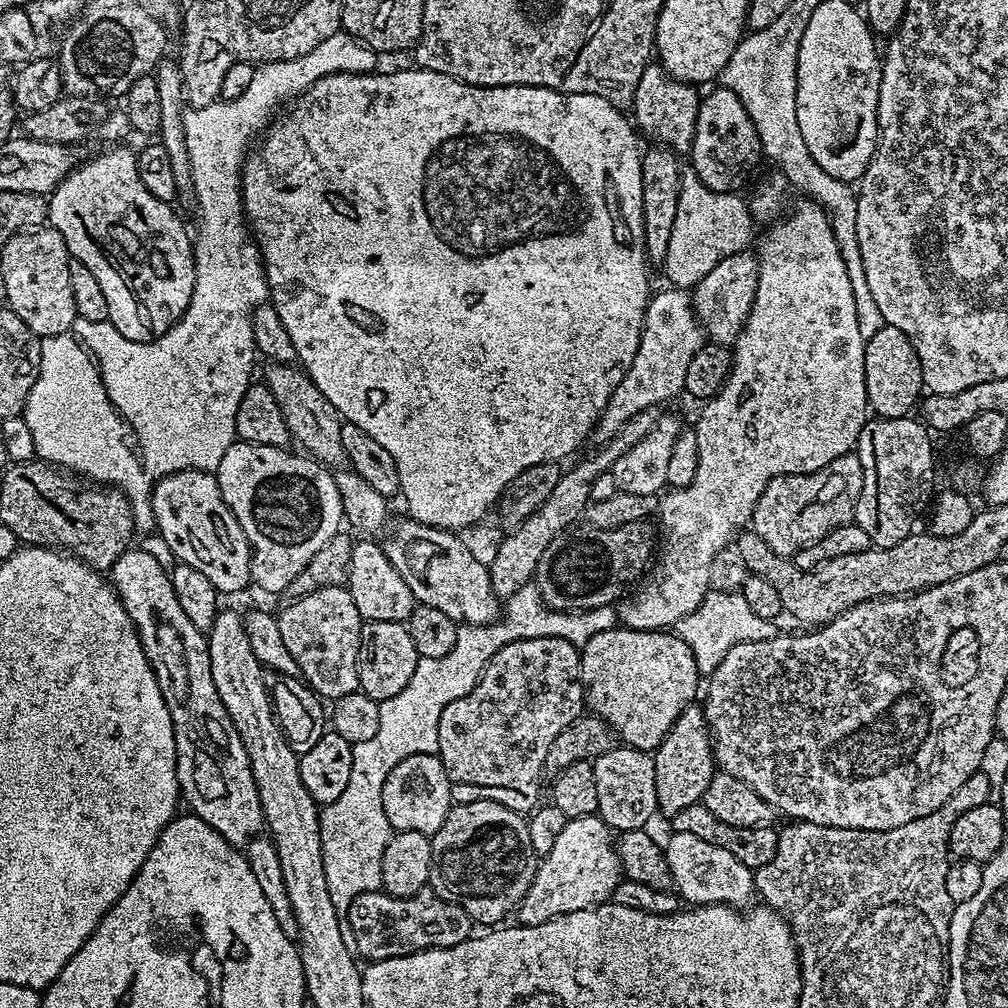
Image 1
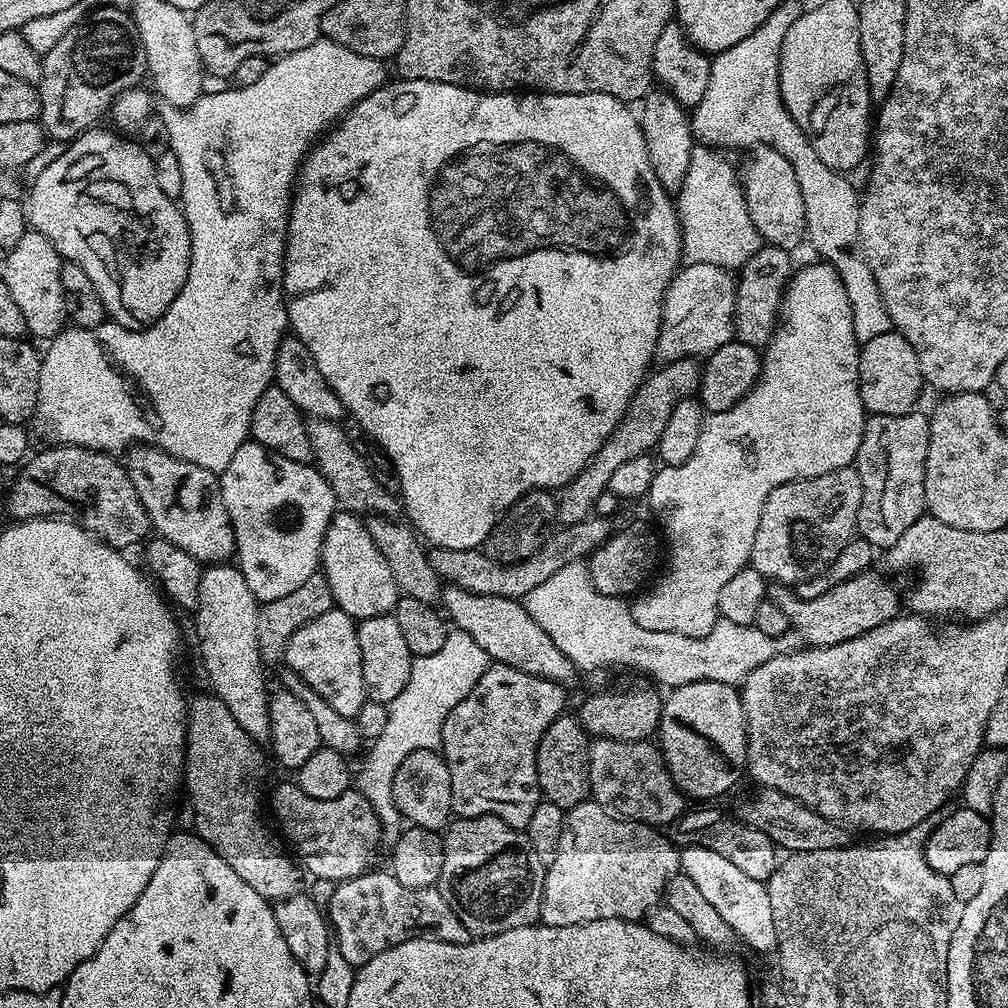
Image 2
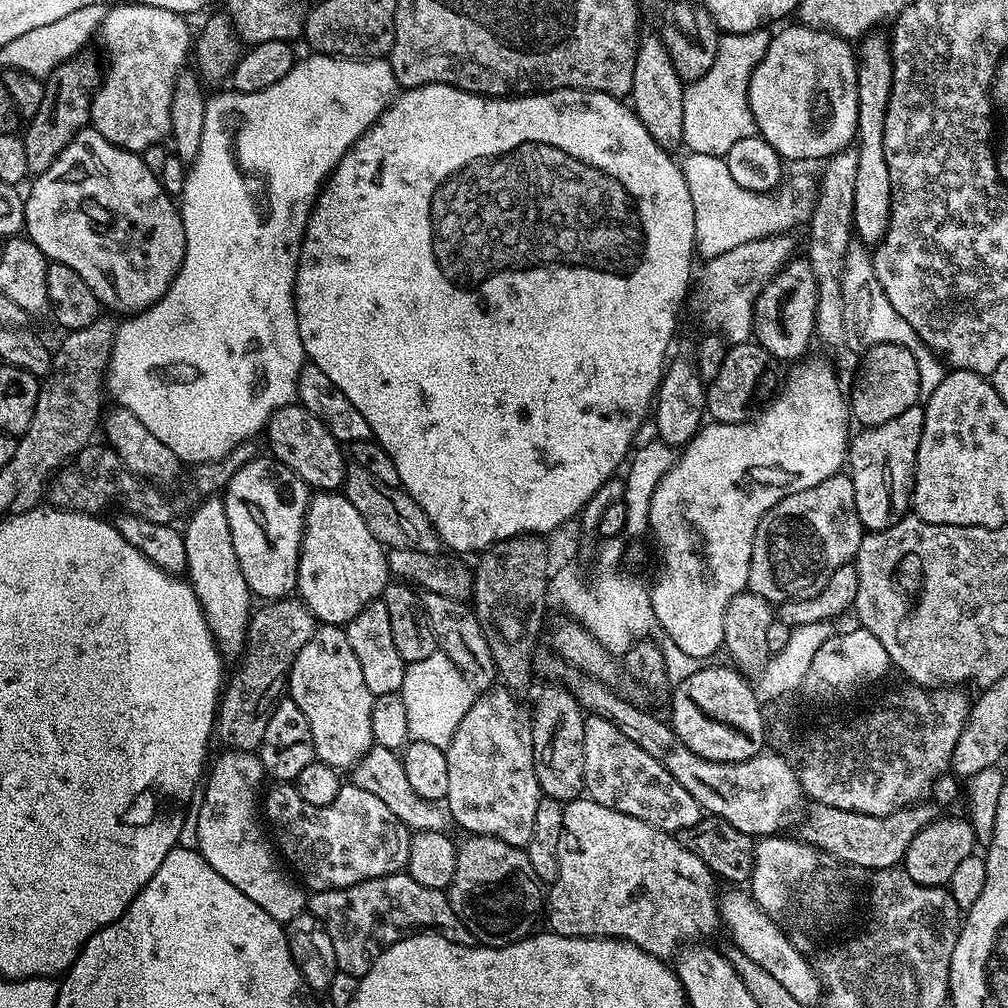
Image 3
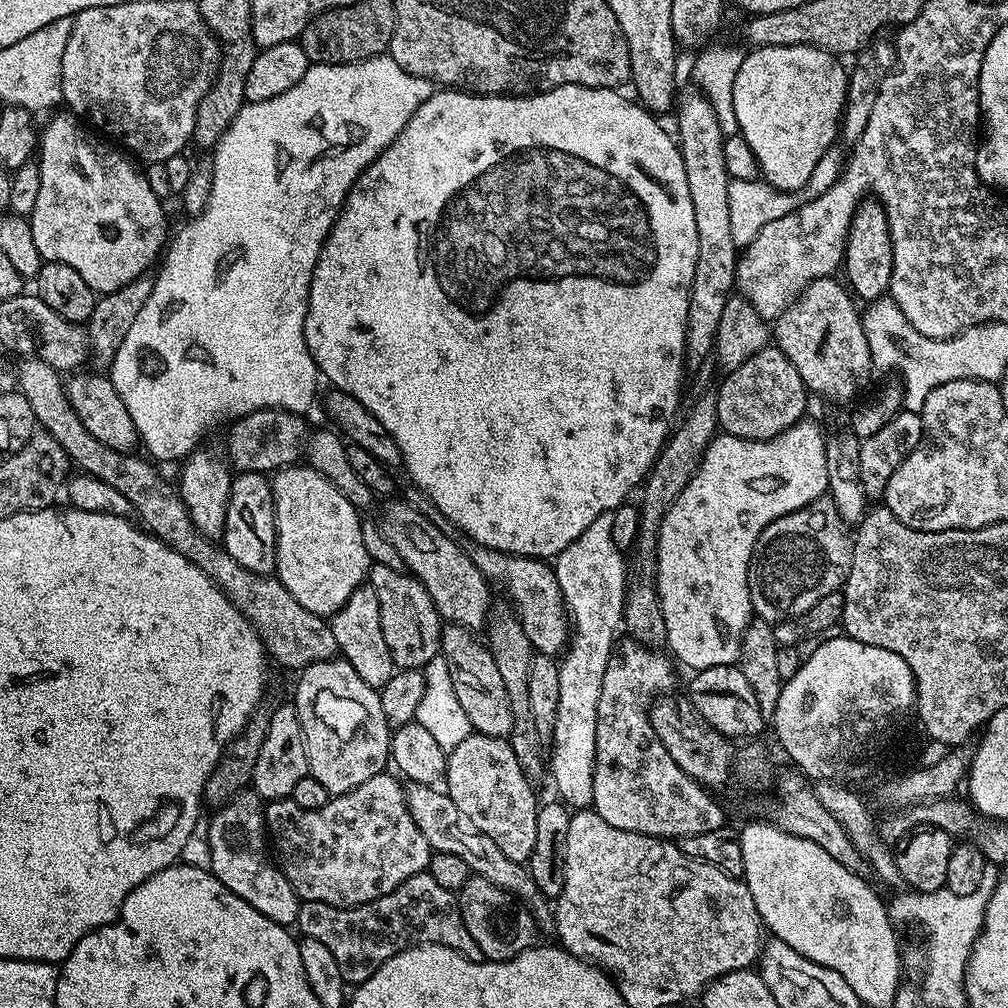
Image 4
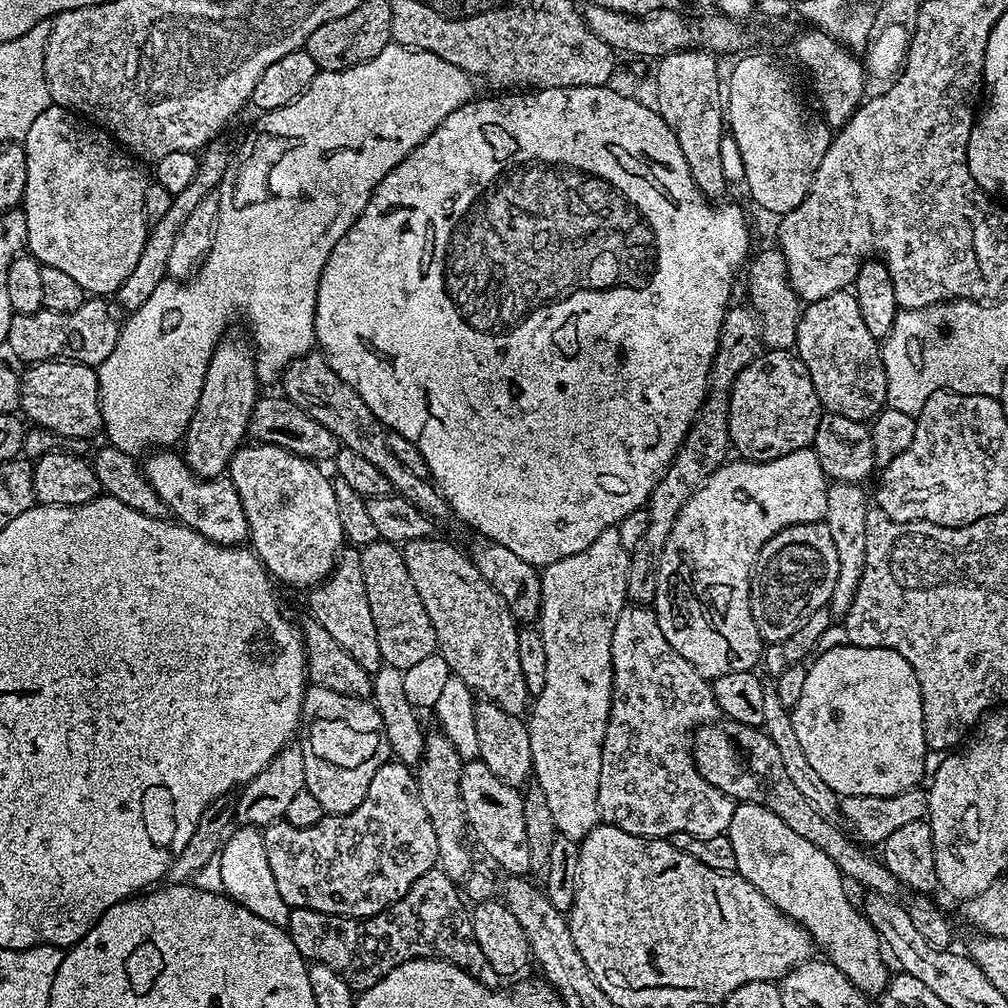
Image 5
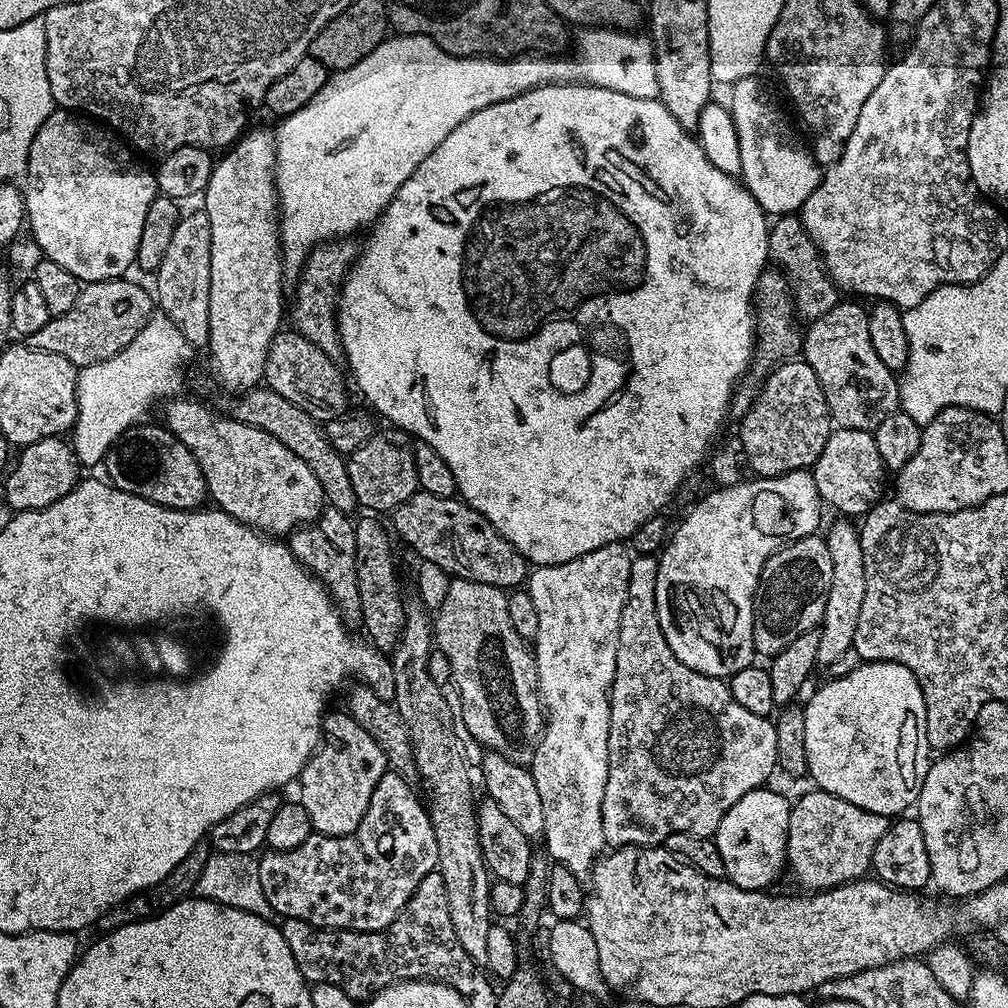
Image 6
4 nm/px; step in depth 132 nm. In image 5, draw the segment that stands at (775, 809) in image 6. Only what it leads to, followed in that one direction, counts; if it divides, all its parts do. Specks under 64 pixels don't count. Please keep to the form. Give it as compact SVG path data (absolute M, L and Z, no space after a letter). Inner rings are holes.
M737 803L727 833L734 845L736 872L754 886L782 914L800 924L812 935L813 945L820 948L828 963L848 976L850 983L863 994L879 994L888 986L890 971L884 965L886 952L881 938L863 912L844 889L845 876L822 854L818 846L794 834L778 814L757 804Z

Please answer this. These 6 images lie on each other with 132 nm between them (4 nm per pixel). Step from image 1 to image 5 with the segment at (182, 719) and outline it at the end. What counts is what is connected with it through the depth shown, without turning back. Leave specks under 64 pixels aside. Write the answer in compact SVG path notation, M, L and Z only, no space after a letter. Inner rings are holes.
M236 826L229 831L223 848L219 854L222 862L223 893L234 902L246 906L250 914L258 914L258 918L270 922L274 926L287 929L292 909L278 894L278 885L274 882L274 874L270 874L270 861L266 859L264 833L259 828Z

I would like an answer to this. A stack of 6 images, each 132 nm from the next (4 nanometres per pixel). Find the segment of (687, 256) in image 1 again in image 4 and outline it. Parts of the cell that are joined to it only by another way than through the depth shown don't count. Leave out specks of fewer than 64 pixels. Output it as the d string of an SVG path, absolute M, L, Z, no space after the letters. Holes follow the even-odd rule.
M841 143L831 144L814 166L814 171L807 179L806 186L798 191L784 192L770 187L763 180L731 179L730 186L730 224L734 235L734 242L738 248L745 248L757 237L762 228L777 218L795 212L807 201L814 201L822 194L830 190L837 182L837 178L846 164L846 150Z

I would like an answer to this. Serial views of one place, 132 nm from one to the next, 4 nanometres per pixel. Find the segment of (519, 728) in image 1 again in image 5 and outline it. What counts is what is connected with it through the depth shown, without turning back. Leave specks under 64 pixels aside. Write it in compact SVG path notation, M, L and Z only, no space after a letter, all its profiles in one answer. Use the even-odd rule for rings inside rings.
M477 758L467 761L460 769L460 797L464 803L464 817L468 820L471 835L474 840L476 835L476 840L484 847L485 854L504 871L504 874L527 877L532 872L532 867L530 866L530 846L526 843L526 822L522 819L524 797L521 789L508 785L502 778L498 778L497 774L486 766L486 762Z

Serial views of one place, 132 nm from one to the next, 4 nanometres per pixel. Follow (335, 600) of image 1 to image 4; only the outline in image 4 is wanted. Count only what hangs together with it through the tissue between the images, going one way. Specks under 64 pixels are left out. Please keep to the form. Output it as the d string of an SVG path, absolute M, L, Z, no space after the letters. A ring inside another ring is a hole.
M333 658L314 662L299 673L294 703L298 718L302 722L302 734L308 755L308 775L313 776L322 786L326 786L329 797L341 796L385 771L390 760L390 727L382 710L380 693L366 686L350 662L343 658Z

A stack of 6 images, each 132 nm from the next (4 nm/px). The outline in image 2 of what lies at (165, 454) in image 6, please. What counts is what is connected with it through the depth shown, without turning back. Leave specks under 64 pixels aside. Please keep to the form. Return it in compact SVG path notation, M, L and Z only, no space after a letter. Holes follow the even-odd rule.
M255 442L238 446L234 458L230 458L230 466L226 466L219 477L222 498L226 502L226 510L236 535L234 556L240 573L246 578L246 586L250 586L260 602L294 594L294 590L298 590L306 578L317 575L322 564L320 551L324 548L324 535L338 511L336 496L330 490L326 478L322 478L322 474L311 463L294 462Z

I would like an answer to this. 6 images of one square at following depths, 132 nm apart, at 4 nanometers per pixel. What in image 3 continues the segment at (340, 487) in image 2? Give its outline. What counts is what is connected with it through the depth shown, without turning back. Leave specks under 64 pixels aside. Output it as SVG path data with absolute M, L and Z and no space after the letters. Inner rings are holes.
M352 464L347 469L342 494L356 507L358 514L362 514L362 522L370 526L370 534L374 534L381 544L388 548L441 551L442 541L430 518L426 518L422 506L418 506L418 502L414 502L414 498L410 498L403 488L382 488L374 477L362 470L362 466Z

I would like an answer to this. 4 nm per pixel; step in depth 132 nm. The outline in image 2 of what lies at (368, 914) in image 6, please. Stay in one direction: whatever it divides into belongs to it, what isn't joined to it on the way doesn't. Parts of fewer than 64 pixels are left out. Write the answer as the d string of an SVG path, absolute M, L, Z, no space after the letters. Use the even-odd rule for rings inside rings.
M288 782L278 785L273 792L271 789L270 812L276 815L284 831L283 839L292 843L295 859L312 878L339 882L360 876L373 867L372 859L382 845L382 829L374 806L370 806L359 790L346 791L338 798L319 800L310 798L310 794L303 792L295 782Z

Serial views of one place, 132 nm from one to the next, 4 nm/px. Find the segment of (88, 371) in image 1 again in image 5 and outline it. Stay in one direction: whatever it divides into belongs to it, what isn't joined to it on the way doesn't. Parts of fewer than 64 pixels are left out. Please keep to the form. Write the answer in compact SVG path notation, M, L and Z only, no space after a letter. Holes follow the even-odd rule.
M393 42L384 47L382 54L353 68L337 72L317 71L314 82L310 82L308 89L298 98L294 98L294 102L290 102L278 110L270 110L257 115L256 128L258 131L264 132L264 140L254 141L252 149L244 148L237 156L235 153L234 159L222 178L218 189L220 213L216 223L214 242L210 246L208 257L191 276L183 280L169 278L158 282L158 287L154 289L154 294L150 294L149 300L143 306L137 306L136 311L127 317L128 321L125 319L121 323L118 342L114 346L114 354L110 354L110 358L106 358L106 362L98 365L96 377L100 383L100 409L104 419L102 432L103 435L108 435L107 443L123 452L144 454L149 450L164 450L169 446L179 445L183 441L184 432L198 406L198 394L202 394L202 382L206 382L206 370L210 366L212 350L216 347L218 338L223 337L229 331L228 323L231 322L235 312L244 316L249 330L252 331L250 343L256 357L257 381L279 381L284 375L286 366L290 366L290 362L313 351L316 344L314 314L318 298L318 282L322 278L326 258L330 258L330 250L334 250L334 246L338 246L338 242L346 234L346 230L350 230L350 226L354 226L354 222L362 214L362 210L366 210L366 202L370 202L378 182L382 182L382 178L386 178L386 174L390 174L390 170L394 170L394 166L398 166L398 162L402 162L402 158L409 156L446 117L454 114L454 110L458 110L473 99L472 84L474 85L473 77L458 66L438 58L436 54L417 52L415 48L403 48L400 44Z

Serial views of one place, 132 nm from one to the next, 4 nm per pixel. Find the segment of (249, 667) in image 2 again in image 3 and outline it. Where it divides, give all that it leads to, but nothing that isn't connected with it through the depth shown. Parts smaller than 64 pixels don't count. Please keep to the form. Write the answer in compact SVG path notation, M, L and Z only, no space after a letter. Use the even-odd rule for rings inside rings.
M212 494L201 500L204 501L193 510L188 525L183 525L182 528L188 563L186 579L200 599L204 617L216 640L216 647L225 657L236 658L244 651L244 639L254 611L254 597L246 586L246 578L242 578L238 554L234 554L234 538L230 534L230 522L226 518L223 499Z

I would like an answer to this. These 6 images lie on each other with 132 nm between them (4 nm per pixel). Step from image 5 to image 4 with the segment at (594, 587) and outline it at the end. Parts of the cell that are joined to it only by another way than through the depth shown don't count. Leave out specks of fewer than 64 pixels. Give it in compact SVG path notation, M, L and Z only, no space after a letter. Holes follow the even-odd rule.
M611 512L598 514L554 560L570 621L570 643L559 661L558 714L550 737L550 780L552 776L556 783L555 795L572 810L587 809L592 803L598 694L602 694L602 674L606 674L608 659L618 639L616 627L621 627L624 614L626 556L614 546L610 534L613 522Z

